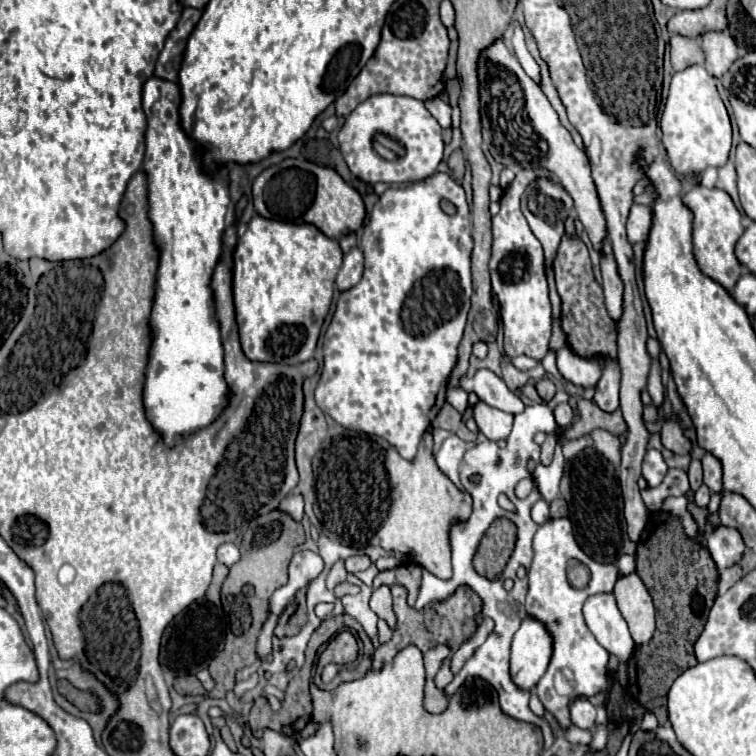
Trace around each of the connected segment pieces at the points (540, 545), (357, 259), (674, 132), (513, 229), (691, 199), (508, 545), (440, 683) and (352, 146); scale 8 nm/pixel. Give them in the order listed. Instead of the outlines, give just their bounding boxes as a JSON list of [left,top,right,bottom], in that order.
[[527,518,617,728],[337,248,363,292],[661,66,731,174],[491,170,551,360],[683,186,743,292],[473,518,517,578],[435,658,453,688],[339,94,443,182]]

